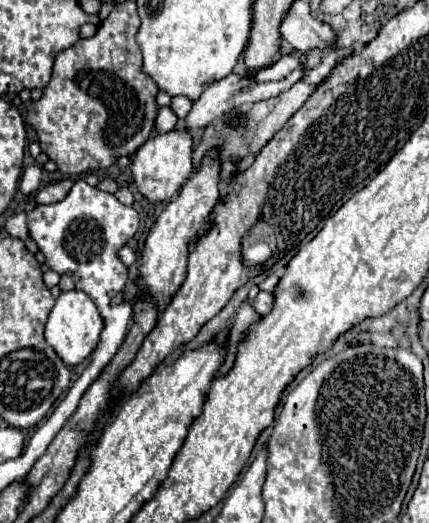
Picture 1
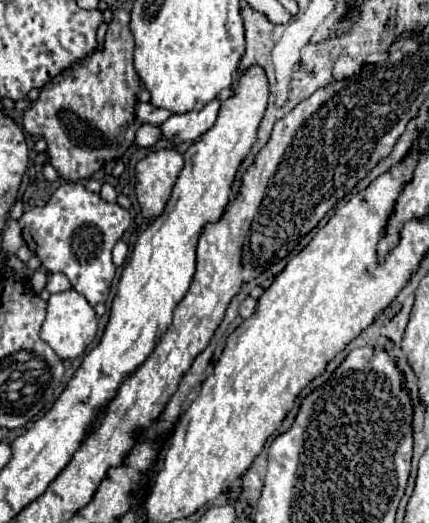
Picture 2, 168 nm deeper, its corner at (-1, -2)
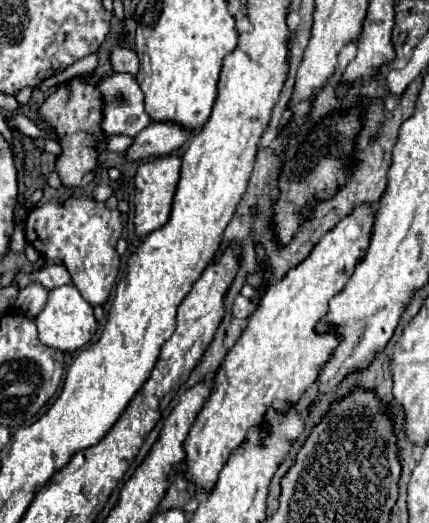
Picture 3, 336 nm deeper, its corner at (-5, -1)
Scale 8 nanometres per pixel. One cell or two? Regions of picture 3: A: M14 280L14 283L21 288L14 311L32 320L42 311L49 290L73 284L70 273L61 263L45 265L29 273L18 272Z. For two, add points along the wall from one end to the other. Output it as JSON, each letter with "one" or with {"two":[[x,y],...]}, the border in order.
{"A":{"two":[[21,288],[36,280],[48,290]]}}

